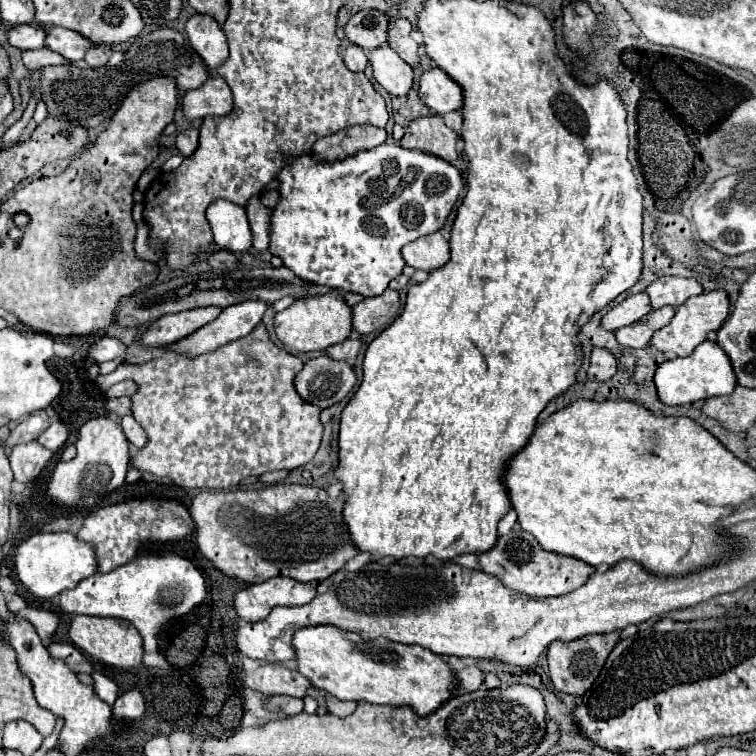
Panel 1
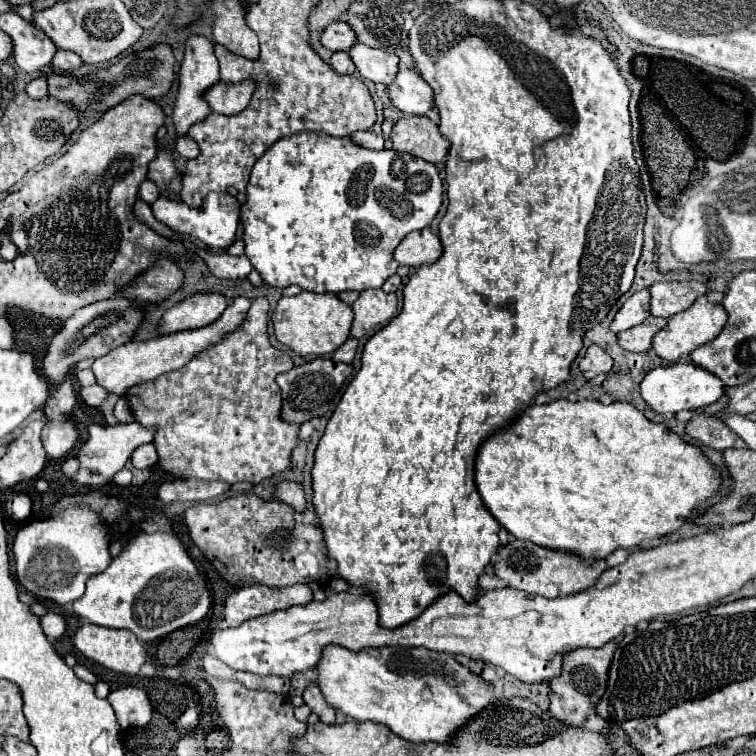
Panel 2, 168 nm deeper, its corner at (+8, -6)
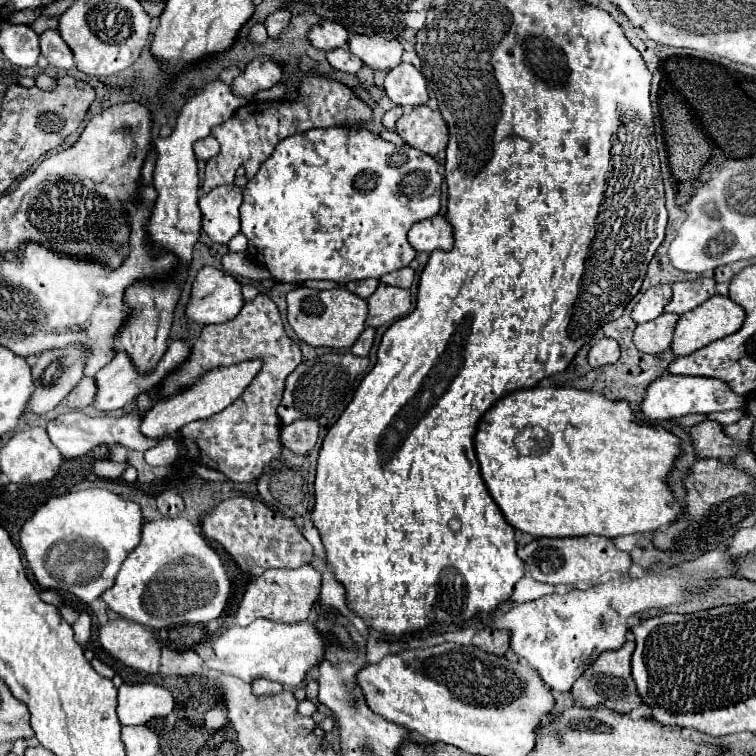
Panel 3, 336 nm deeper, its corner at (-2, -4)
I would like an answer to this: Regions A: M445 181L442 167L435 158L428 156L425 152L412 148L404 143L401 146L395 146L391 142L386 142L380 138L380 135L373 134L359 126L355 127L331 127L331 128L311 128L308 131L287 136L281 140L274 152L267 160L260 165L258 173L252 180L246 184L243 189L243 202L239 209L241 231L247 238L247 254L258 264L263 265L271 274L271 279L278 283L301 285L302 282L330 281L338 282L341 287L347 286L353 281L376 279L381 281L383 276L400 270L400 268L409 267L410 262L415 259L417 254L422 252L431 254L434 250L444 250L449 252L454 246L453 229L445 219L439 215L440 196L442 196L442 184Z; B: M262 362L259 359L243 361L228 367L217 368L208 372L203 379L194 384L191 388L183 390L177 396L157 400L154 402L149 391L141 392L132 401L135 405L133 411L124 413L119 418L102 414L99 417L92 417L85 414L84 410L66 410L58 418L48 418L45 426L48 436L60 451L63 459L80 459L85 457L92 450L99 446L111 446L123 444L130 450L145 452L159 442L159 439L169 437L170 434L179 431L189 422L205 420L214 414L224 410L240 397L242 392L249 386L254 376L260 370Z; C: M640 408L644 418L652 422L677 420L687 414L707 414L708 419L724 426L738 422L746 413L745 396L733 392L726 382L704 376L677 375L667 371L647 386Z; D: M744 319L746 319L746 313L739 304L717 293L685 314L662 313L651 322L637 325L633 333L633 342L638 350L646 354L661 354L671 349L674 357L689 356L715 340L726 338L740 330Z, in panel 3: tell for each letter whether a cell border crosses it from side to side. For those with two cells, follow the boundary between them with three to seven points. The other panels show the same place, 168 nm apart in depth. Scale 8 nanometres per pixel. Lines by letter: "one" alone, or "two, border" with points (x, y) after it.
A: two, border (438, 215), (416, 222), (407, 232), (407, 242), (417, 253)
B: two, border (154, 402), (142, 417), (139, 430), (145, 437), (158, 439)
C: two, border (743, 413), (738, 409), (732, 409), (713, 412), (708, 415)
D: two, border (679, 315), (672, 332), (671, 348)

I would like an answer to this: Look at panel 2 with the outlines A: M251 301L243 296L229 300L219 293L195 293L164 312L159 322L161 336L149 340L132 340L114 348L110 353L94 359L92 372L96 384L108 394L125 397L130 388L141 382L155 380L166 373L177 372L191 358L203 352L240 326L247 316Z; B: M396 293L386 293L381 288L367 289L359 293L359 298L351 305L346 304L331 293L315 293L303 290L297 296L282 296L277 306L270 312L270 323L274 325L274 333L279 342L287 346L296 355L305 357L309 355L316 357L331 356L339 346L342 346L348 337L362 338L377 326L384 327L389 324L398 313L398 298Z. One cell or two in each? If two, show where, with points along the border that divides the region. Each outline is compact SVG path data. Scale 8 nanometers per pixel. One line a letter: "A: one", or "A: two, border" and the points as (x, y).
A: two, border (229, 302), (221, 314), (208, 325), (161, 335)
B: two, border (351, 304), (353, 311), (350, 328), (351, 336)

